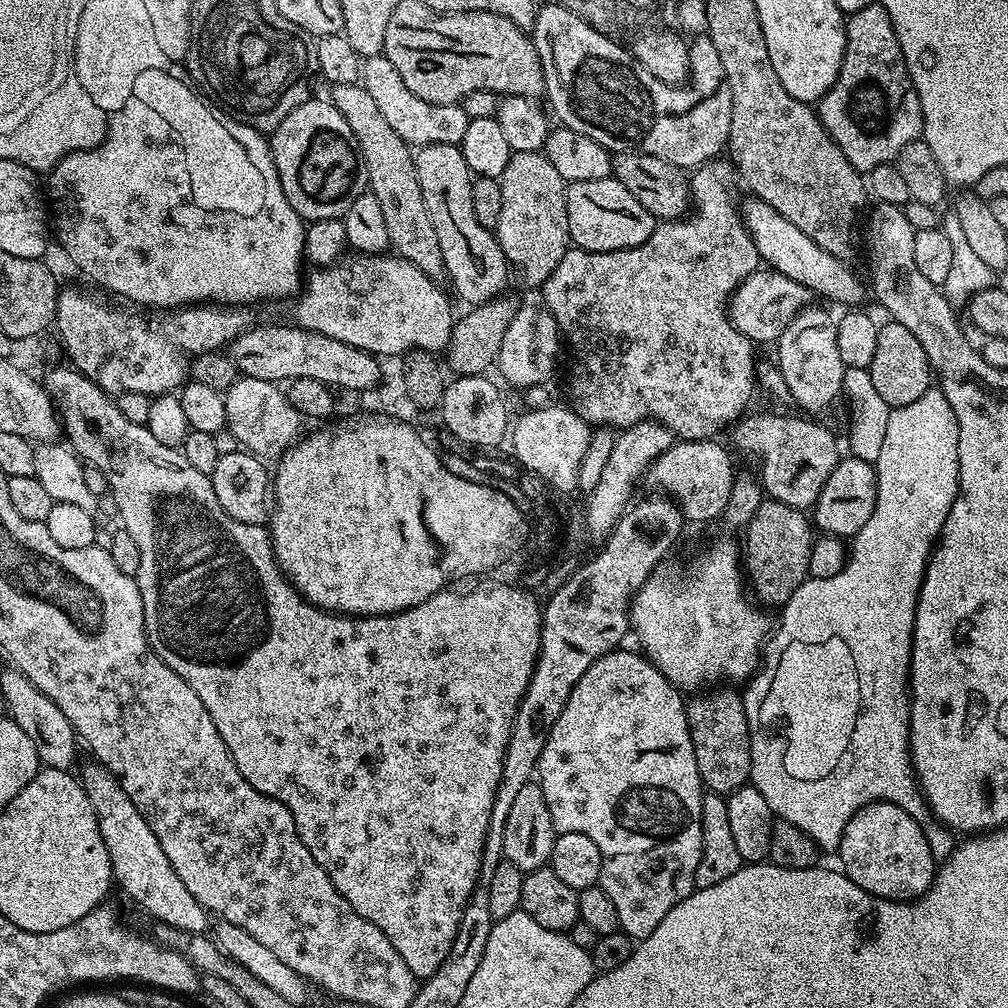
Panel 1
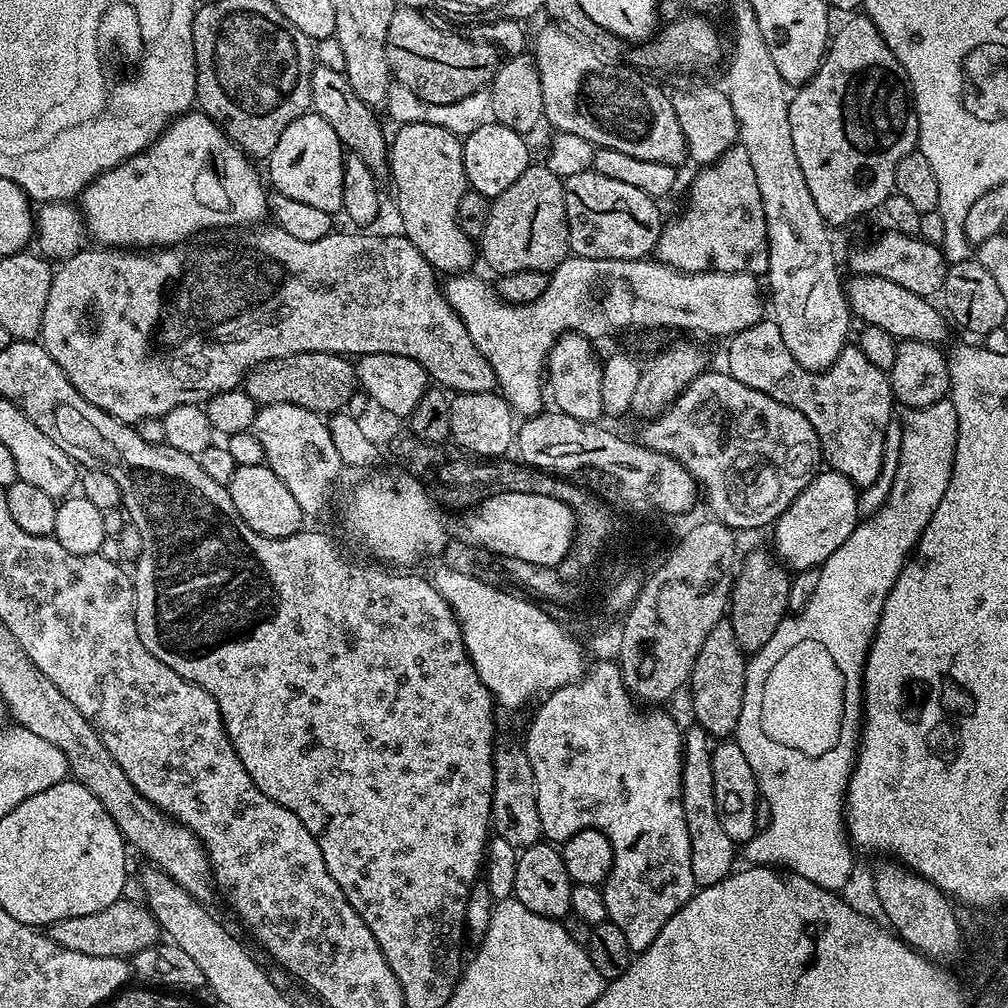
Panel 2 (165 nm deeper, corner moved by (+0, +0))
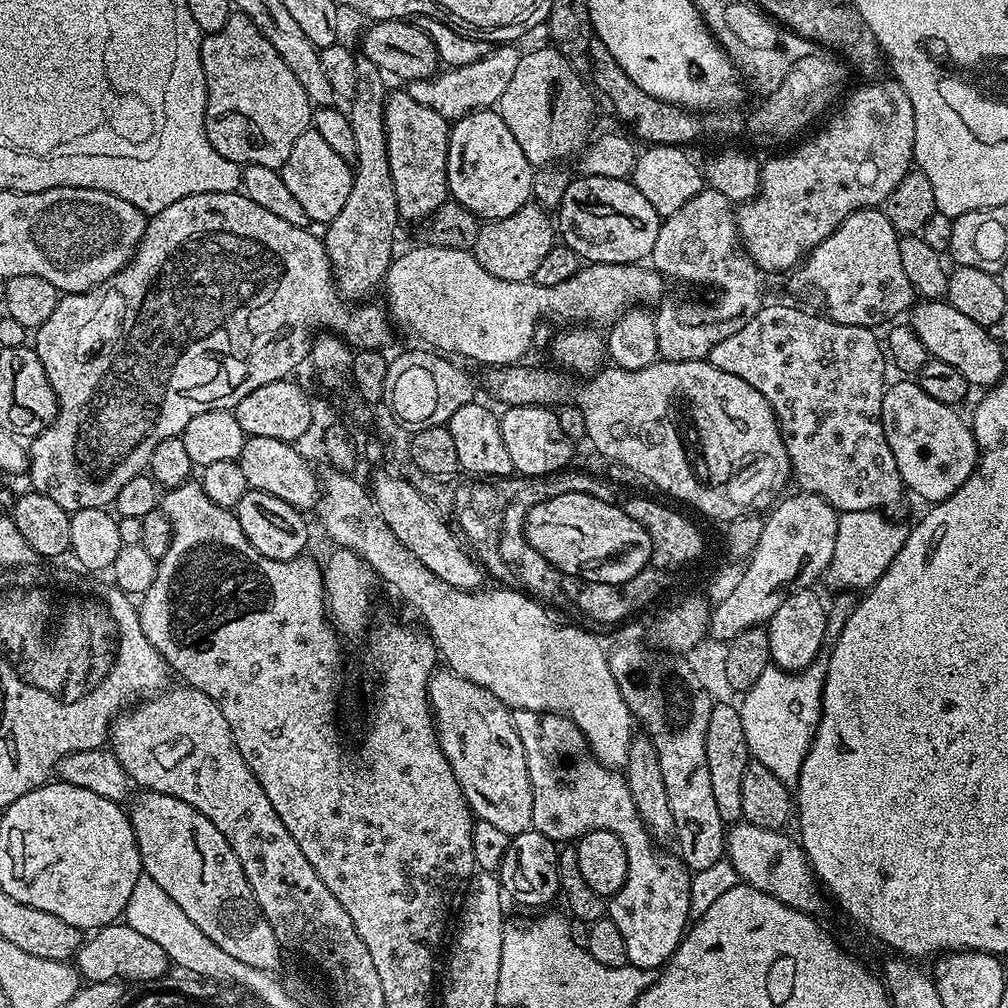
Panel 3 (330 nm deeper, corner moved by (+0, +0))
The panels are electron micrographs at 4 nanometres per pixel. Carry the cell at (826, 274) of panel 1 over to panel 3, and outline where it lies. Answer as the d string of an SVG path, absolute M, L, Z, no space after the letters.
M921 299L915 305L911 316L912 329L918 334L918 338L922 338L922 346L926 346L929 357L950 362L950 366L954 366L954 370L958 370L958 374L962 374L962 378L966 378L969 385L976 387L977 384L980 390L987 390L1005 376L1005 349L999 339L987 327L966 318L966 315L956 310L947 299Z

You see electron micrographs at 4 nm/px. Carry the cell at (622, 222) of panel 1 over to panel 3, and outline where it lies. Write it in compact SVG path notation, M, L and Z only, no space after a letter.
M577 175L566 186L565 196L558 207L559 239L574 254L578 254L581 261L590 264L639 264L647 261L654 250L654 241L658 239L658 230L662 217L656 213L654 206L646 202L643 194L633 186L631 179L598 178L597 176Z

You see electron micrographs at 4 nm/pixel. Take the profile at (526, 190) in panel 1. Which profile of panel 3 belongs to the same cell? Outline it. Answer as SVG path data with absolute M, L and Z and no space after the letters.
M529 202L507 218L487 221L481 225L473 256L484 270L503 281L529 281L549 250L556 244L556 228L542 206Z

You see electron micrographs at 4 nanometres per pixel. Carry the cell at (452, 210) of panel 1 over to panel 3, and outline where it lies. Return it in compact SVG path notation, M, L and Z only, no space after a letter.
M406 90L389 91L384 101L384 125L390 170L394 178L394 198L400 220L427 221L438 206L449 199L448 194L448 133L450 122L438 110L414 102Z

